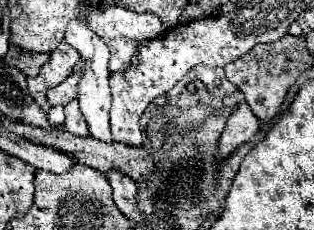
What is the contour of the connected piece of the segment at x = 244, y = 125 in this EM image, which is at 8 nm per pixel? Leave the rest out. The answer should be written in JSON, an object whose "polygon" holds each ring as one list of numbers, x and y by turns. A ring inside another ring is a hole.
{"polygon":[[241,101,235,111,229,115,227,127,219,139,219,151,217,151,217,159,225,159,233,153,233,149,237,149,239,145,251,141,259,129,259,119,255,117,255,113,249,109,249,105,245,101]]}

